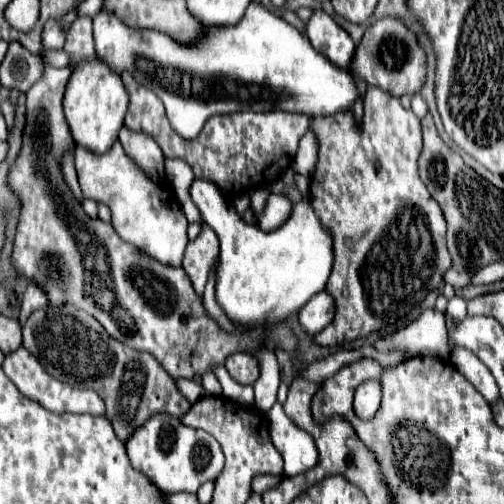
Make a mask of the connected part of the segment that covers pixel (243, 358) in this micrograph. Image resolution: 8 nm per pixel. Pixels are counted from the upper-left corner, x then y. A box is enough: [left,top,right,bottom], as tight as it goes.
[224,353,260,385]

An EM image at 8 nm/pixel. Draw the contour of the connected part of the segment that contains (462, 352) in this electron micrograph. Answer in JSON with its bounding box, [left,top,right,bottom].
[450,347,500,403]

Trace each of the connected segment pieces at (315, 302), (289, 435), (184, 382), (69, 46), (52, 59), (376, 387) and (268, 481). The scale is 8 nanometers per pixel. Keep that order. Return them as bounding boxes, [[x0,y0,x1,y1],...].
[[298,291,336,335],[267,403,318,477],[176,379,204,403],[64,15,94,63],[46,51,70,67],[353,380,381,420],[252,475,280,495]]

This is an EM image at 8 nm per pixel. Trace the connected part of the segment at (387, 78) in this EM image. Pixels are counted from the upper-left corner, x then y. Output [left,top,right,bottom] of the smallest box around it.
[352,17,426,97]

